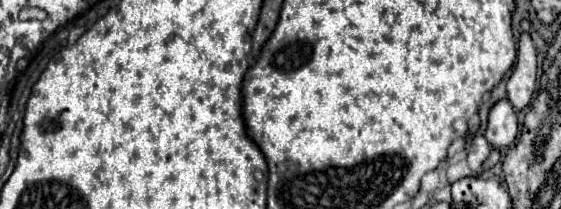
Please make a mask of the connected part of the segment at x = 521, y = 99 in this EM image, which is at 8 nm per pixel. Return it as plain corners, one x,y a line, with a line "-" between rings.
522,31
518,41
518,57
508,79
508,99
514,109
524,109
537,89
537,51
530,39
530,33

